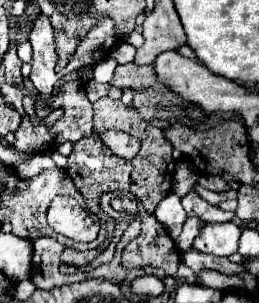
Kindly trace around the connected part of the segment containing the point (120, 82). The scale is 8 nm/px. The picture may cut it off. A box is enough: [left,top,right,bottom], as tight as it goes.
[110,64,184,116]

